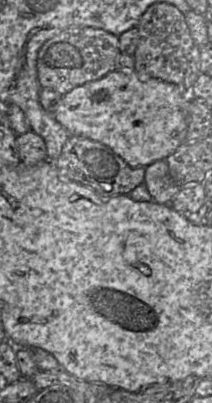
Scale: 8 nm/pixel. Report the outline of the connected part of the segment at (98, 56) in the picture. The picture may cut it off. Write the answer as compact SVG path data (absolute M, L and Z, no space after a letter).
M69 27L47 39L37 53L37 78L41 88L50 88L64 95L77 86L101 79L109 72L116 70L115 60L120 53L118 37L98 28Z

